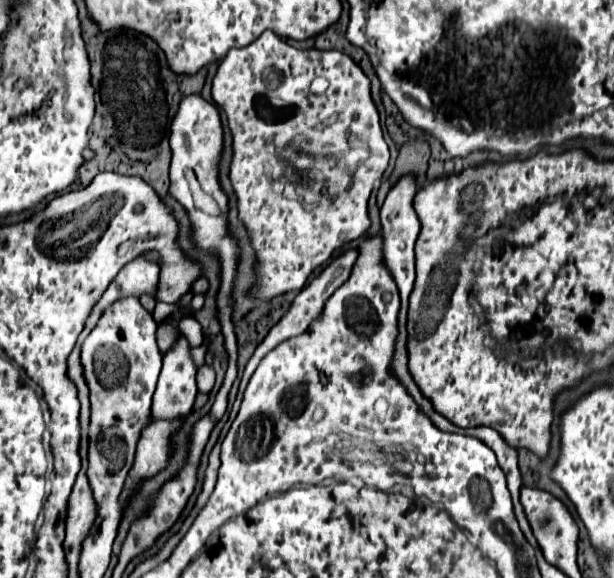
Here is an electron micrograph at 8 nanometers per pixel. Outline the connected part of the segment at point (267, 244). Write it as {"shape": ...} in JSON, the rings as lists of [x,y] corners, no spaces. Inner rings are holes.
{"shape":[[[268,30],[250,46],[232,48],[220,60],[218,72],[212,82],[212,94],[216,106],[228,112],[228,126],[234,136],[230,180],[238,196],[240,218],[246,228],[250,228],[252,246],[258,256],[260,282],[254,288],[254,294],[258,298],[270,300],[288,290],[300,290],[316,266],[324,264],[336,248],[362,236],[370,226],[368,196],[374,188],[374,182],[382,178],[390,160],[378,110],[370,98],[370,80],[366,78],[362,68],[344,52],[316,48],[298,50]],[[316,76],[324,76],[330,80],[328,90],[318,96],[310,92],[310,84]],[[288,148],[302,152],[310,158],[336,160],[344,158],[352,150],[352,168],[326,168],[326,178],[322,176],[316,180],[310,178],[306,172],[300,172],[300,180],[288,180],[288,184],[292,184],[292,190],[286,192],[286,176],[276,176],[274,166],[278,162],[286,164],[286,160],[280,158],[280,152],[286,152]]]}

